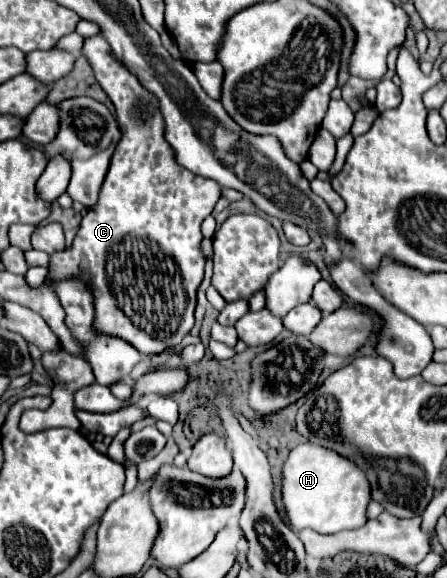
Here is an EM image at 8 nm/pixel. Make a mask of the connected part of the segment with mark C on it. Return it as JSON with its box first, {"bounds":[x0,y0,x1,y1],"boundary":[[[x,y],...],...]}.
{"bounds":[46,36,220,354],"boundary":[[[102,36],[86,38],[82,54],[88,58],[98,84],[116,108],[122,140],[112,156],[98,204],[82,218],[74,244],[68,250],[52,254],[46,280],[64,278],[70,274],[88,274],[96,300],[94,328],[128,340],[142,354],[160,354],[178,344],[194,326],[196,290],[204,276],[200,224],[214,210],[214,204],[220,198],[220,184],[216,180],[192,174],[176,162],[174,152],[164,140],[164,122],[156,96],[142,88],[142,84],[124,68],[124,64],[114,60],[114,54]]]}

